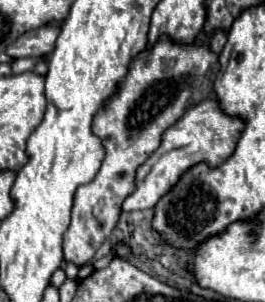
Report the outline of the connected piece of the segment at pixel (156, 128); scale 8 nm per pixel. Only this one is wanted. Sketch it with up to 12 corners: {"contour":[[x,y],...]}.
{"contour":[[161,37],[93,119],[107,155],[75,193],[65,261],[115,229],[135,169],[213,93],[209,47]]}

